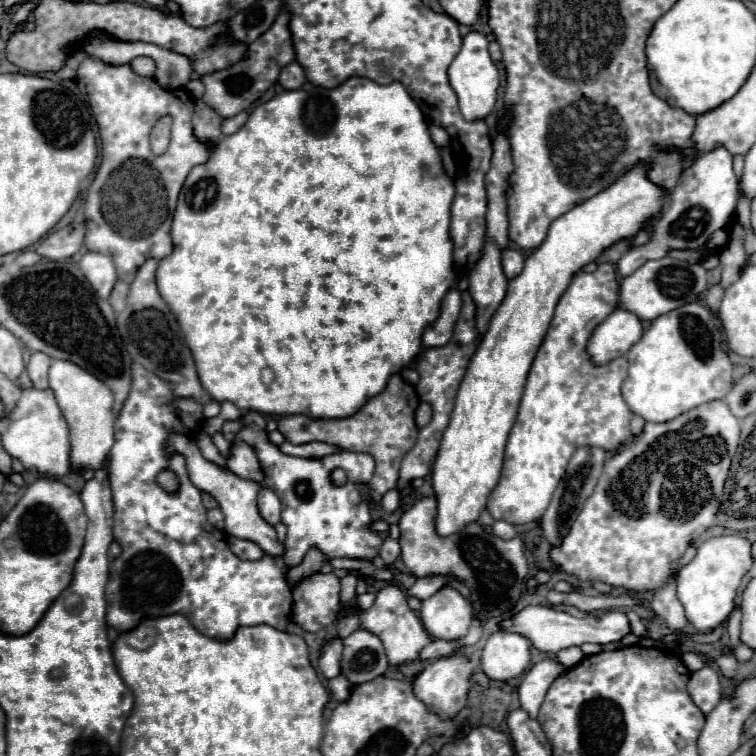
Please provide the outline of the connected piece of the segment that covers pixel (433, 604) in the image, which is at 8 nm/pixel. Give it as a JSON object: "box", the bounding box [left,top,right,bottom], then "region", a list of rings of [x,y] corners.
{"box":[421,586,473,640],"region":[[[443,586],[431,598],[423,600],[421,606],[423,626],[435,638],[459,640],[467,636],[471,618],[473,618],[471,604],[451,586]]]}

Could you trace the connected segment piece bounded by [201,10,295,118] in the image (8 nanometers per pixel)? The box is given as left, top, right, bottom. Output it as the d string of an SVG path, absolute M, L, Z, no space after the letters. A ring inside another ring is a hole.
M283 10L277 16L275 24L263 36L259 36L253 44L247 46L245 58L237 60L235 64L227 66L223 70L215 70L211 74L201 76L201 82L205 84L203 102L207 106L211 106L213 110L217 110L219 116L229 118L229 116L235 116L235 114L247 110L255 100L259 100L277 82L277 76L279 76L277 70L281 72L281 68L285 68L289 62L295 60L287 24L289 24L289 14ZM227 84L231 84L231 86L227 86Z

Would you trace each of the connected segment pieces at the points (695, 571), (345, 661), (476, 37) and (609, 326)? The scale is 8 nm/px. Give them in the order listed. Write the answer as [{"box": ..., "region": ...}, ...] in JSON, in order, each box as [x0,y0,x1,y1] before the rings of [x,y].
[{"box":[677,534,751,632],"region":[[[727,534],[705,540],[697,548],[697,556],[679,570],[677,578],[677,598],[685,608],[687,620],[701,632],[709,632],[727,620],[733,610],[733,598],[737,594],[741,578],[749,572],[751,566],[751,542],[747,538]]]},{"box":[341,630,389,686],"region":[[[355,630],[351,636],[343,640],[341,674],[353,686],[381,676],[387,670],[387,666],[389,662],[383,644],[375,634],[367,630]]]},{"box":[449,32,499,120],"region":[[[469,32],[463,38],[461,52],[455,56],[455,60],[449,66],[449,82],[451,88],[455,90],[459,98],[459,110],[465,120],[475,120],[475,118],[485,118],[497,102],[497,88],[499,88],[499,70],[495,62],[489,56],[487,50],[489,42],[483,34],[479,32]]]},{"box":[585,308,641,366],"region":[[[617,308],[605,322],[601,322],[593,330],[585,350],[595,366],[605,366],[611,360],[623,356],[631,348],[631,344],[641,338],[641,334],[641,320],[635,314]]]}]

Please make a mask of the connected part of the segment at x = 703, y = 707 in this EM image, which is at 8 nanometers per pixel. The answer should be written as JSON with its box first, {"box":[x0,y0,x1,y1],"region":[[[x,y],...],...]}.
{"box":[687,666,721,716],"region":[[[705,666],[691,674],[687,692],[695,706],[707,716],[721,702],[721,682],[711,666]]]}

